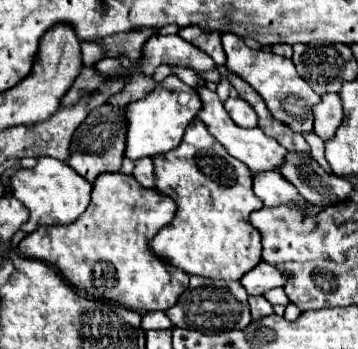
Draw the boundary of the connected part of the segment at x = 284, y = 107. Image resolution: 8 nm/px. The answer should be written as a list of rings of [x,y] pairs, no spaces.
[[[231,32],[221,36],[223,40],[223,50],[227,54],[227,68],[231,72],[235,72],[237,76],[241,76],[245,82],[249,82],[265,100],[269,112],[273,114],[275,120],[291,126],[297,134],[303,132],[311,132],[313,130],[313,112],[311,108],[321,100],[321,96],[317,96],[311,86],[301,80],[301,76],[295,70],[295,64],[289,58],[277,56],[273,52],[265,52],[265,50],[251,50],[243,44],[243,40]]]

